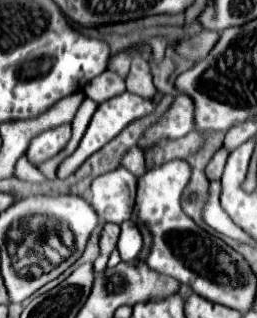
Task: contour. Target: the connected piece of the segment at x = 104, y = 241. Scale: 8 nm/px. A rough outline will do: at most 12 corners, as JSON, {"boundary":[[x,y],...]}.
{"boundary":[[105,224],[99,238],[101,252],[95,272],[107,268],[107,260],[117,246],[119,226]]}

